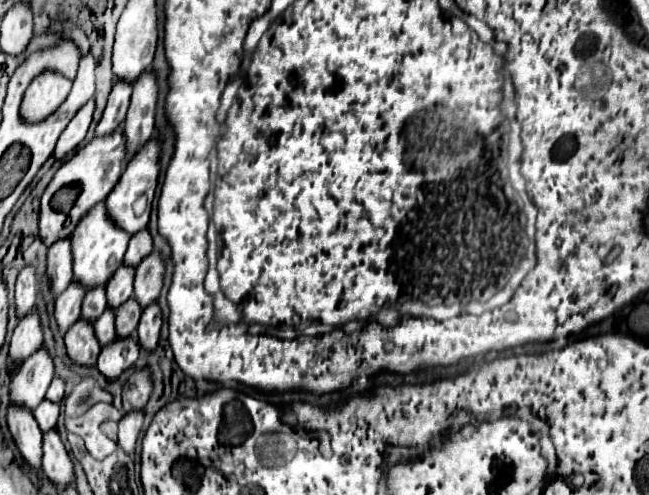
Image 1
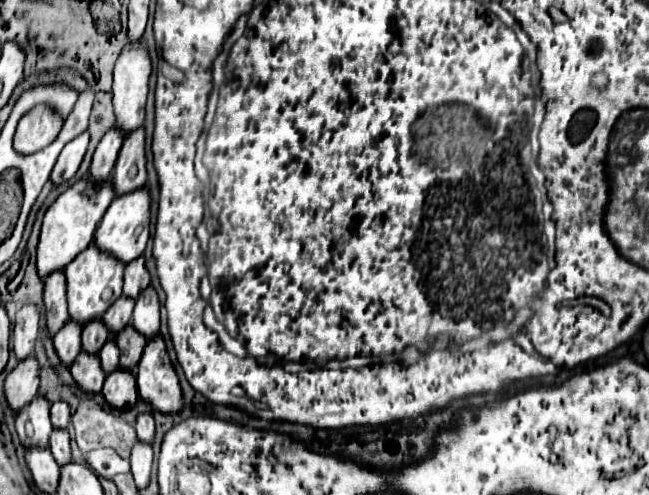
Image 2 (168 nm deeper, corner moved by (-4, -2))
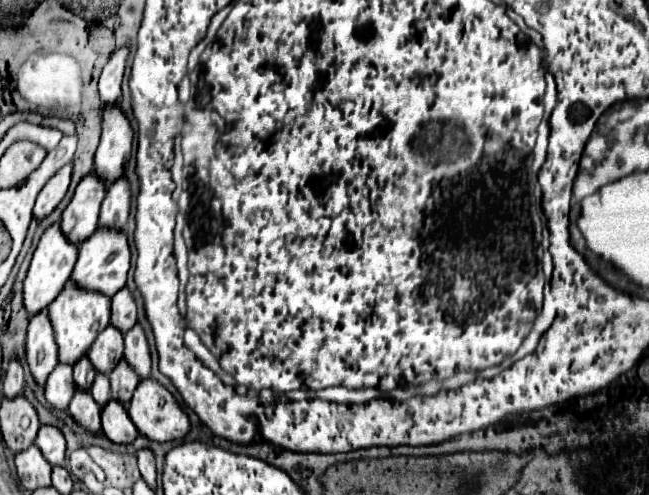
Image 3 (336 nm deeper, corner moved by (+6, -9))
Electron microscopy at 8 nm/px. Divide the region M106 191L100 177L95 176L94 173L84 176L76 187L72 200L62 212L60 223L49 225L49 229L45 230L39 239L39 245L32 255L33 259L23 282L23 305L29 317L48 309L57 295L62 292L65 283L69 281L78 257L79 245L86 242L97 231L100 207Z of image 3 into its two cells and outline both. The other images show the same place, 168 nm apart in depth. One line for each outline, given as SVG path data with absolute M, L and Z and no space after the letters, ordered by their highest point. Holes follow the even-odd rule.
M91 173L79 182L65 211L60 228L69 243L79 247L97 231L100 207L106 196L100 177Z
M60 223L49 225L49 229L45 230L38 243L32 255L29 271L26 272L27 277L23 282L23 305L29 317L48 309L57 295L62 292L78 257L78 247L68 242L60 228Z

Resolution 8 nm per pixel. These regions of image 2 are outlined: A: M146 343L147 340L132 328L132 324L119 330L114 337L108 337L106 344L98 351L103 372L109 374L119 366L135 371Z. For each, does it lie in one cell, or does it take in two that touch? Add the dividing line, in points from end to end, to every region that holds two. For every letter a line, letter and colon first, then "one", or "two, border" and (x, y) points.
A: two, border (114, 337), (114, 342), (119, 350), (120, 365)

